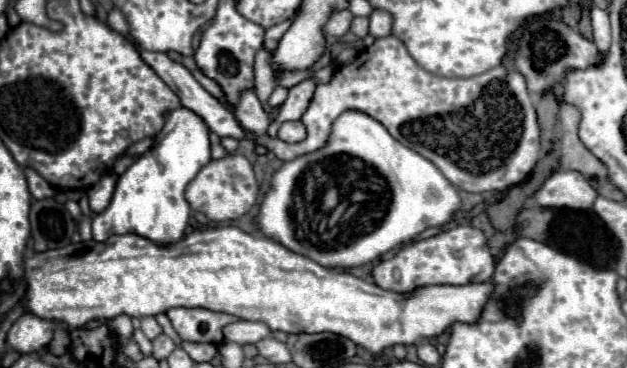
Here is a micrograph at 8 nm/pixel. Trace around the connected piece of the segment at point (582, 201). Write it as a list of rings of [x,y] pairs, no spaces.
[[[555,171],[543,187],[535,193],[535,201],[541,207],[569,207],[591,209],[599,193],[577,171]]]

